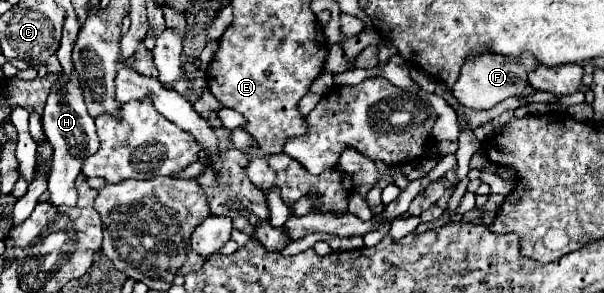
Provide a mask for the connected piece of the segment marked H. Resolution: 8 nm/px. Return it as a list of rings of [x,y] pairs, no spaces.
[[[76,68],[72,70],[72,76],[64,80],[64,72],[58,74],[56,88],[48,94],[44,112],[42,112],[42,126],[48,142],[54,148],[52,156],[52,168],[48,174],[48,192],[50,192],[50,202],[54,206],[76,206],[76,188],[74,182],[82,170],[82,162],[98,150],[98,134],[94,126],[94,118],[86,112],[84,104],[84,92],[80,88],[80,80],[76,76]]]

